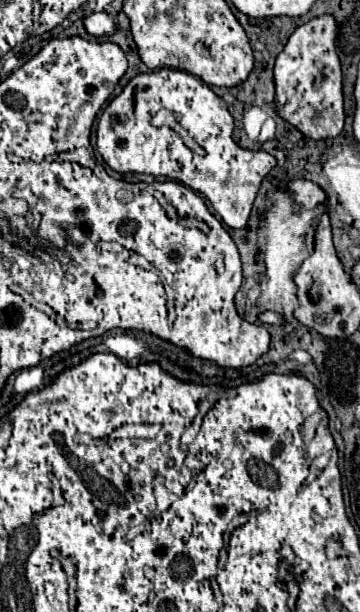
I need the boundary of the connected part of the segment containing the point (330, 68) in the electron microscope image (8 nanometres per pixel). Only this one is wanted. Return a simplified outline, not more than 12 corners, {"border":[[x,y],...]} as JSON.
{"border":[[336,22],[298,26],[274,64],[278,116],[304,136],[344,128]]}

